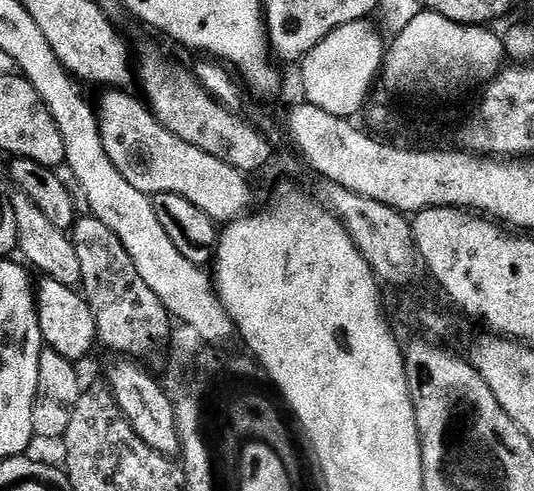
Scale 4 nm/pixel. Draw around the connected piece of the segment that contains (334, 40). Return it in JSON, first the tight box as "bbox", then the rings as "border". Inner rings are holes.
{"bbox":[301,19,386,119],"border":[[[369,19],[354,21],[344,24],[334,31],[301,61],[302,78],[305,101],[314,107],[329,112],[330,115],[339,118],[353,119],[359,111],[365,109],[368,100],[366,96],[372,86],[372,82],[379,75],[383,67],[386,44],[382,42],[383,35],[379,27]],[[382,37],[382,38],[381,38]],[[328,74],[332,76],[332,82],[328,82]],[[336,74],[340,82],[336,82]]]}

